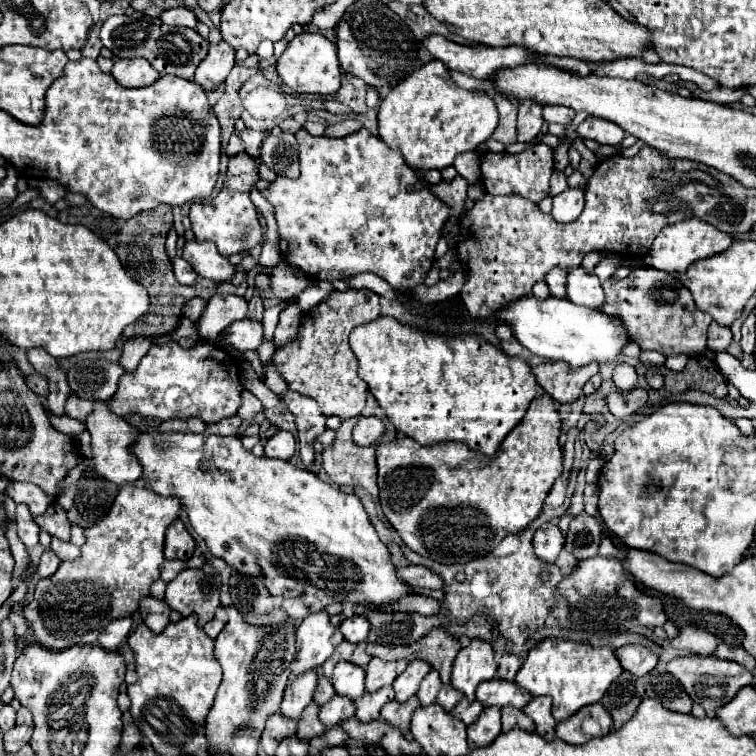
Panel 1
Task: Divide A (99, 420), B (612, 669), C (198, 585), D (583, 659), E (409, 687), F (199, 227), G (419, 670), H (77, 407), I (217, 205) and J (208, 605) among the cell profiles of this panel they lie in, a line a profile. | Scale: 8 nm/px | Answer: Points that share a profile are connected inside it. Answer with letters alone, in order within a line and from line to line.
A
B D
C J
E G
F I
H

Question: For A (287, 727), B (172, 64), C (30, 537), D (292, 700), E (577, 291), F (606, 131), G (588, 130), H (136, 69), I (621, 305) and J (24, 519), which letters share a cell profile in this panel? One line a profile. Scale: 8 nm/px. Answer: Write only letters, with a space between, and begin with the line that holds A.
A
B
C J
D
E
F G
H
I

